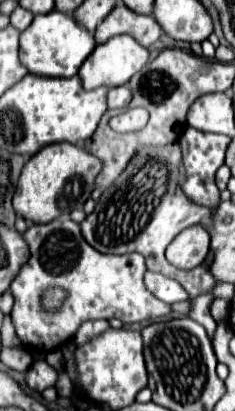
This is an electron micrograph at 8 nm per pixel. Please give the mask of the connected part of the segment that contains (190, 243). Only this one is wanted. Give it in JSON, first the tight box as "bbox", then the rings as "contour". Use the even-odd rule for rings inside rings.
{"bbox":[166,225,210,269],"contour":[[[194,225],[180,233],[166,249],[166,259],[178,269],[194,269],[208,255],[210,235],[202,225]]]}

